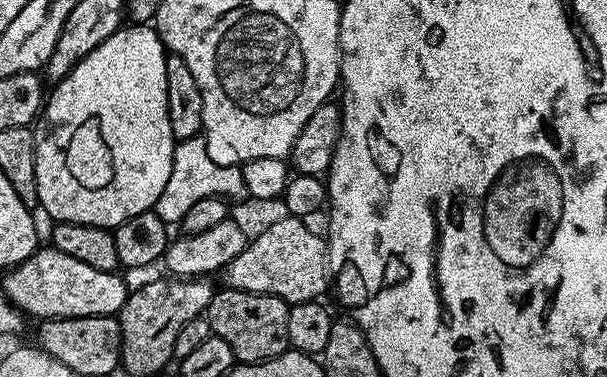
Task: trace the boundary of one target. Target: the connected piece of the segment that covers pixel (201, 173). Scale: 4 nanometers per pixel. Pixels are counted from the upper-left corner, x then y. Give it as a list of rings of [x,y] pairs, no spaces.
[[[204,137],[182,138],[173,147],[173,167],[167,176],[167,188],[159,196],[155,207],[157,213],[167,224],[180,224],[187,216],[187,208],[204,198],[223,198],[234,200],[245,194],[245,185],[240,169],[236,166],[220,166],[207,156]]]

